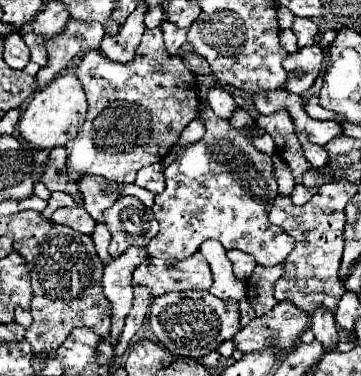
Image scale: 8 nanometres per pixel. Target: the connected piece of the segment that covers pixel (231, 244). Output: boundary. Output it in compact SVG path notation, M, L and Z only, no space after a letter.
M200 85L200 97L202 97L200 117L204 119L206 135L198 143L188 145L166 167L166 171L164 171L166 189L160 195L156 195L154 205L152 205L154 217L160 223L160 233L156 237L152 237L146 251L150 257L158 257L158 259L170 259L170 257L186 259L192 253L196 253L204 241L216 239L226 249L240 249L240 251L254 255L258 265L266 265L266 267L278 265L280 261L284 261L290 255L290 251L294 249L294 241L280 227L276 227L268 221L268 211L278 195L272 159L268 155L262 155L244 135L240 135L236 129L232 129L232 125L226 119L216 117L208 109L208 105L204 103L206 91L208 91L208 87Z

